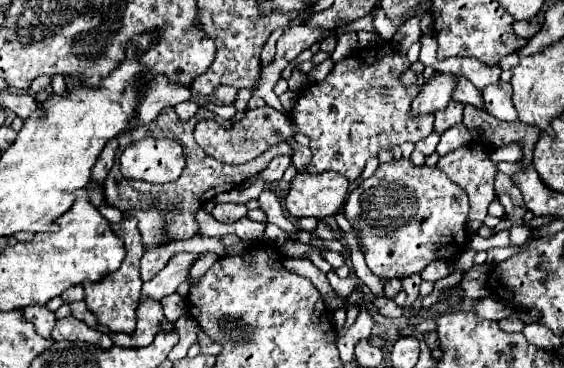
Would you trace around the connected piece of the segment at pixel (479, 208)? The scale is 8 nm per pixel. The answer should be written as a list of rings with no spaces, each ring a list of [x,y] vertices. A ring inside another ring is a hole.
[[[472,143],[472,145],[464,145],[464,147],[456,149],[456,151],[450,151],[448,155],[440,157],[440,161],[438,161],[438,169],[442,169],[456,185],[460,185],[466,191],[466,195],[470,199],[470,213],[468,213],[470,221],[484,221],[486,209],[496,197],[494,179],[498,175],[498,163],[494,163],[490,159],[492,151],[494,151],[492,145]]]

